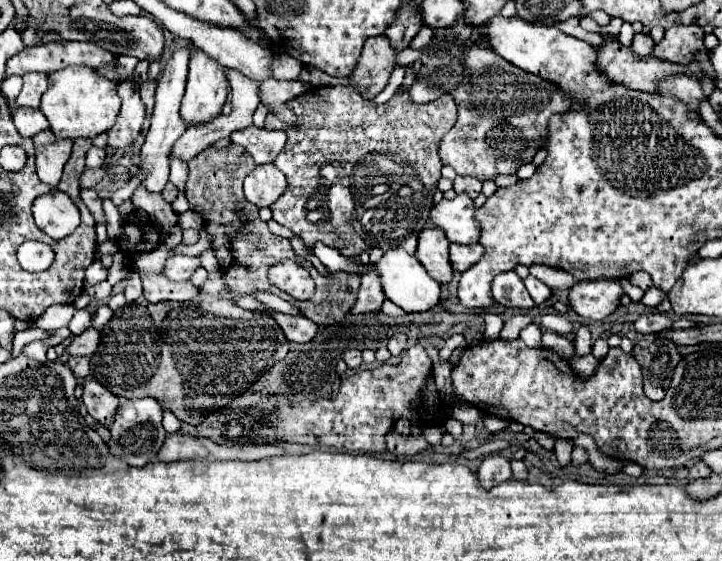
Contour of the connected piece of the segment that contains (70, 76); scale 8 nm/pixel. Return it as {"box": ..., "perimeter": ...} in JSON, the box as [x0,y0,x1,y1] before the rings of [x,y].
{"box":[41,65,121,139],"perimeter":[[[69,65],[61,71],[49,75],[49,89],[41,97],[41,113],[49,121],[49,129],[57,139],[77,139],[77,137],[97,137],[99,133],[109,131],[115,125],[121,97],[117,95],[117,85],[101,75],[97,75],[91,67],[85,65]]]}

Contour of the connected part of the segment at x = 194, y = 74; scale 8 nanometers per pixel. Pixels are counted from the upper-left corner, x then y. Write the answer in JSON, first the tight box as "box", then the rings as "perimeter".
{"box":[181,51,227,125],"perimeter":[[[203,51],[193,53],[189,61],[187,89],[181,101],[185,125],[199,125],[201,121],[219,117],[227,99],[227,87],[225,67],[209,59]]]}

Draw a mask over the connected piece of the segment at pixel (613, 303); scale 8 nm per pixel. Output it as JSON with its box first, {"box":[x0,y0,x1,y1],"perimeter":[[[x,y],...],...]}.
{"box":[569,279,623,321],"perimeter":[[[615,279],[581,281],[569,291],[569,303],[577,315],[591,321],[603,321],[617,309],[621,295],[623,289]]]}

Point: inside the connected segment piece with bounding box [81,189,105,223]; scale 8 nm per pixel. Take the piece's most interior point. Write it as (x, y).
(92, 202)

